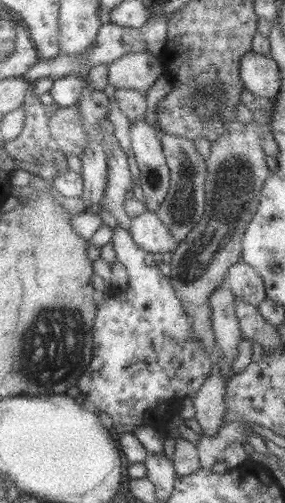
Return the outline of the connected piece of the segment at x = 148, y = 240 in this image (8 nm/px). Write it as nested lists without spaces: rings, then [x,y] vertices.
[[[149,209],[133,218],[130,232],[135,241],[151,253],[175,253],[179,247],[179,241],[171,233],[170,227],[165,225],[158,212]]]

